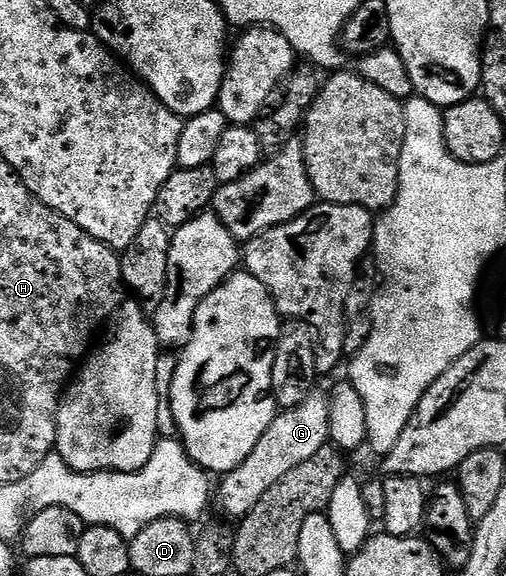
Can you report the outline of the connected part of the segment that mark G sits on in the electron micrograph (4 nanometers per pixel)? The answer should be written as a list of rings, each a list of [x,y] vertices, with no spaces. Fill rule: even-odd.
[[[311,393],[306,400],[295,407],[287,407],[279,410],[274,416],[272,425],[256,441],[256,449],[244,457],[244,461],[236,469],[232,469],[227,475],[221,476],[219,485],[216,487],[216,503],[222,506],[222,511],[226,515],[231,515],[234,521],[241,520],[249,515],[250,510],[280,481],[280,477],[285,477],[310,458],[316,457],[320,449],[324,449],[331,442],[329,431],[329,398],[325,394]]]

